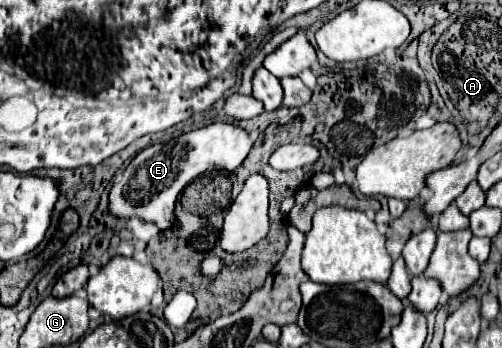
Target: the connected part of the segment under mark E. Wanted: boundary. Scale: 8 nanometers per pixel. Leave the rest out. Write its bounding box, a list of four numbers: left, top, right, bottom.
[108,122,252,232]

